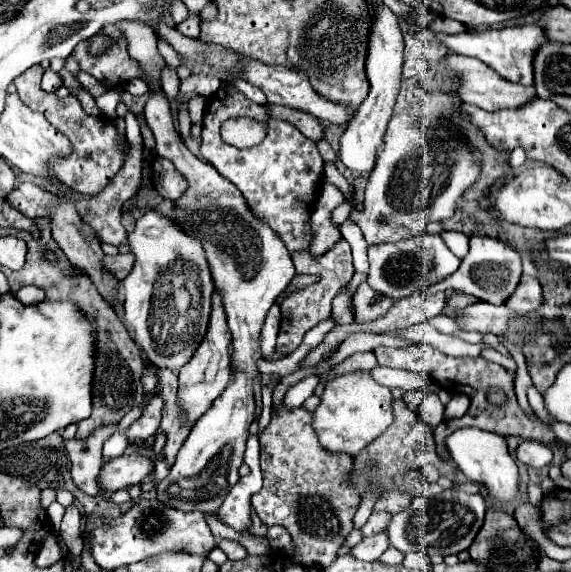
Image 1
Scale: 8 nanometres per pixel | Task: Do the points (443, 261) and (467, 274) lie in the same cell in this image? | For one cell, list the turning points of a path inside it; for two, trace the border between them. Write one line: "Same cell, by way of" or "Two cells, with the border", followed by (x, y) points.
Two cells, with the border (428, 287), (452, 276), (452, 273), (455, 273), (458, 267), (460, 267), (461, 261)

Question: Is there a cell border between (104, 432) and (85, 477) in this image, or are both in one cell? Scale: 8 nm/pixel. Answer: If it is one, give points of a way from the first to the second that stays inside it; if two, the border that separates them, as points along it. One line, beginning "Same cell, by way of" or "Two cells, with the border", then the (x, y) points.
Same cell, by way of (95, 450)

